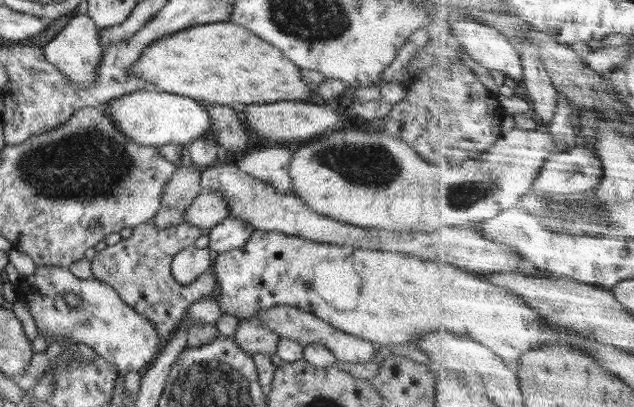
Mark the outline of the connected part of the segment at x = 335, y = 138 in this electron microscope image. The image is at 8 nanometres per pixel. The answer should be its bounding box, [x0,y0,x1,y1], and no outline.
[289,127,558,231]

